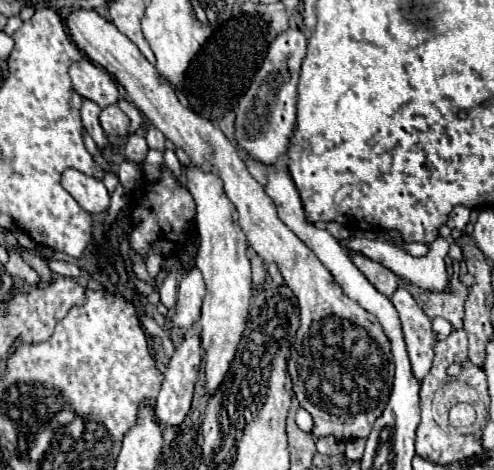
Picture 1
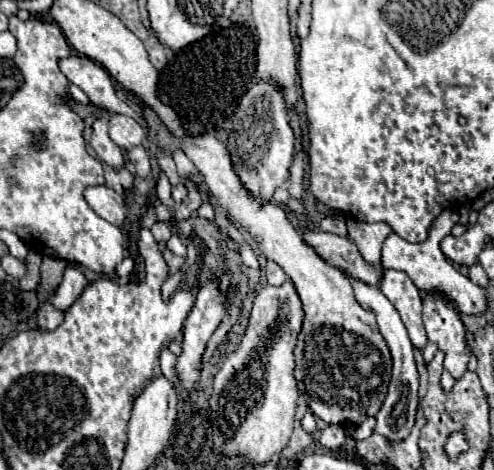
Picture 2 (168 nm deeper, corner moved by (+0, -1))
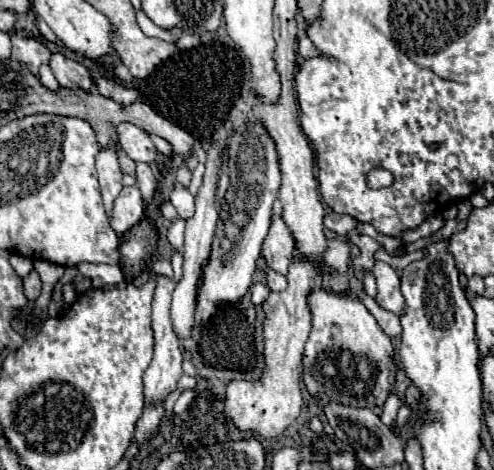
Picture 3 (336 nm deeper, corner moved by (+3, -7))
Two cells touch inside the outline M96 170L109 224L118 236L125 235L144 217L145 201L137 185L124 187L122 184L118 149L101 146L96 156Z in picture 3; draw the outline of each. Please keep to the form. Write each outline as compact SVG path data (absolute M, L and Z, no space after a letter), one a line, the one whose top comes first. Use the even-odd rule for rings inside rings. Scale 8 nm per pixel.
M101 146L96 156L96 170L105 211L110 215L117 195L121 193L123 173L118 161L118 149L113 146Z
M137 185L122 188L108 217L112 230L118 236L125 235L144 217L145 205Z

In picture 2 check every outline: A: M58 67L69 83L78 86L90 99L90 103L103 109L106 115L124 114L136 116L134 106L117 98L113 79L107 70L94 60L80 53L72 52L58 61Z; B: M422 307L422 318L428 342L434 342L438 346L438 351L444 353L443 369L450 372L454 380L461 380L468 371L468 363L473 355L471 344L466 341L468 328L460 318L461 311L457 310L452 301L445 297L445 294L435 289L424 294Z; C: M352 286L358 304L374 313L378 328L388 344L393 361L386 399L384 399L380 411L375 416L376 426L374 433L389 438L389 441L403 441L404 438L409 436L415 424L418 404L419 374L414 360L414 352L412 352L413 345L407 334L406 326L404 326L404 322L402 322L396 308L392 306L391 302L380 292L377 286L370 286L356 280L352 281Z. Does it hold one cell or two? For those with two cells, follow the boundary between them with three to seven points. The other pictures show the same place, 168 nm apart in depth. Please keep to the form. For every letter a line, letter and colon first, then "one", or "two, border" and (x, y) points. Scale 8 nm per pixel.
A: one
B: one
C: one

